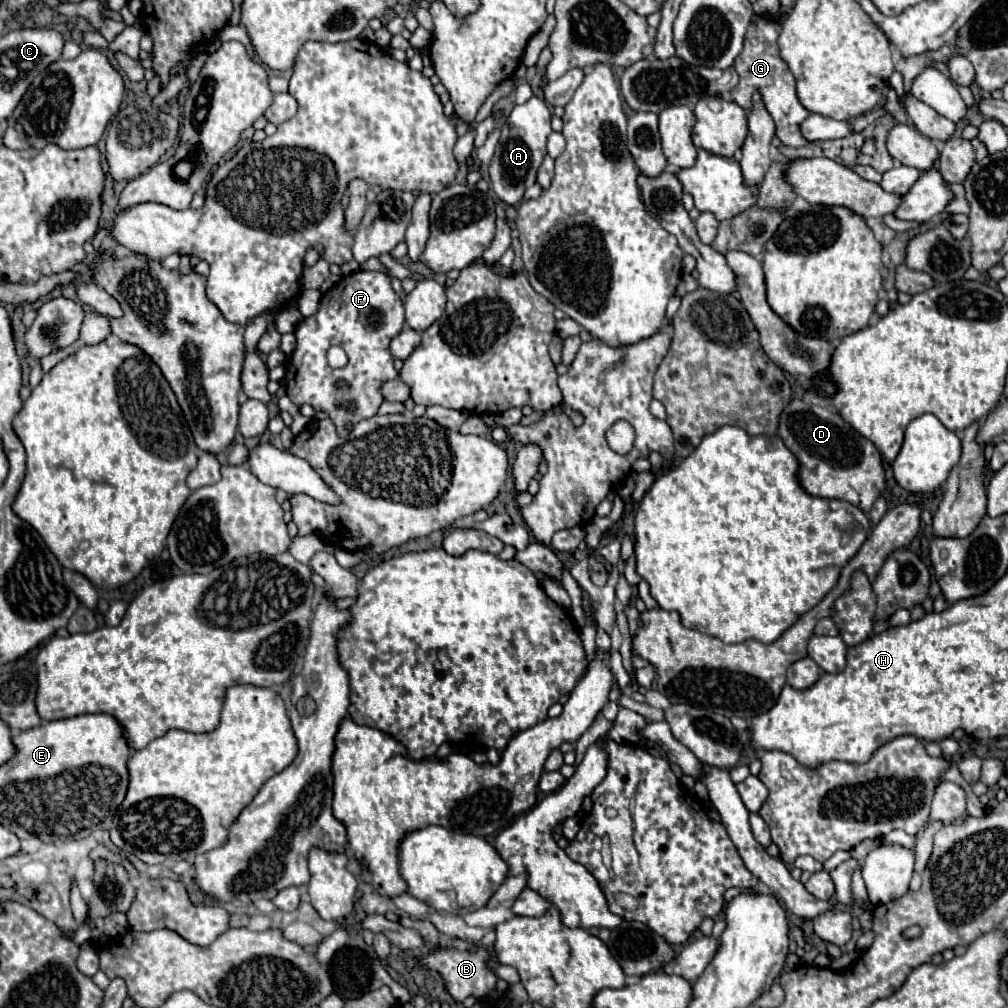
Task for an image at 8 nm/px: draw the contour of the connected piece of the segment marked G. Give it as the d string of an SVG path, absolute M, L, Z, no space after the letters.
M753 15L751 25L745 35L745 47L743 47L741 55L735 59L735 69L739 73L739 85L731 91L731 95L737 105L741 105L745 111L749 111L753 91L755 89L761 91L765 107L775 121L777 137L781 139L781 143L789 145L789 147L801 147L801 145L807 145L807 141L803 139L799 125L809 115L809 111L799 103L799 99L795 95L795 79L779 57L779 47L777 47L779 31L781 31L781 25L777 19Z

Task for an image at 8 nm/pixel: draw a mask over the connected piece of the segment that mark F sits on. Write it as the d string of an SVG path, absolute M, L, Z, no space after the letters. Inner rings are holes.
M357 271L349 279L339 281L321 297L317 313L305 317L295 329L297 347L287 363L283 381L289 399L295 405L307 403L315 411L327 411L329 415L357 415L357 423L373 417L383 401L379 385L397 377L389 341L403 329L403 325L403 303L391 289L391 279L385 273ZM331 345L345 349L349 363L343 369L329 367L327 351ZM339 379L345 379L349 387L337 389L335 383ZM349 403L355 405L353 411L347 409Z

